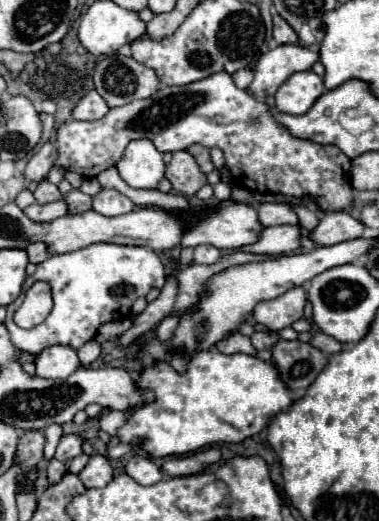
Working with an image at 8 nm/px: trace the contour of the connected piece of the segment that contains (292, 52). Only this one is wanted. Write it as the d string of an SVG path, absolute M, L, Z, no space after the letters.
M277 46L259 56L253 66L253 82L249 84L249 92L255 98L265 98L277 92L277 88L295 72L311 70L317 62L317 52L303 46Z

